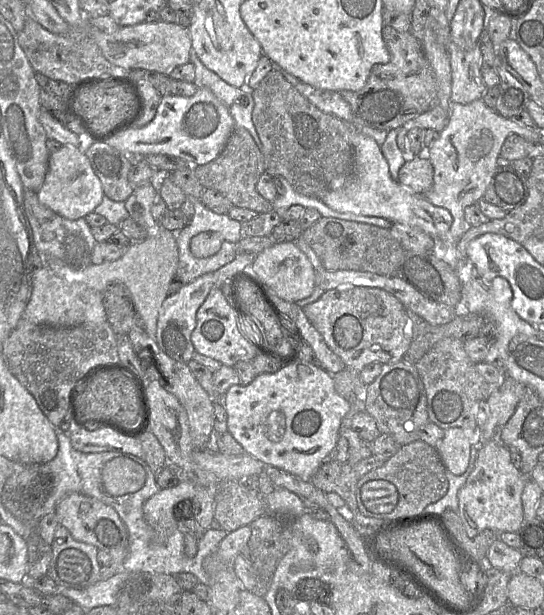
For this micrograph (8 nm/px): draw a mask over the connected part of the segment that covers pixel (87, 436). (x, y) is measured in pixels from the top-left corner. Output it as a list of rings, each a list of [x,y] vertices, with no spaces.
[[[70,426],[68,431],[71,445],[78,451],[85,453],[121,451],[144,460],[144,451],[139,436],[127,434],[114,427],[89,431]]]

